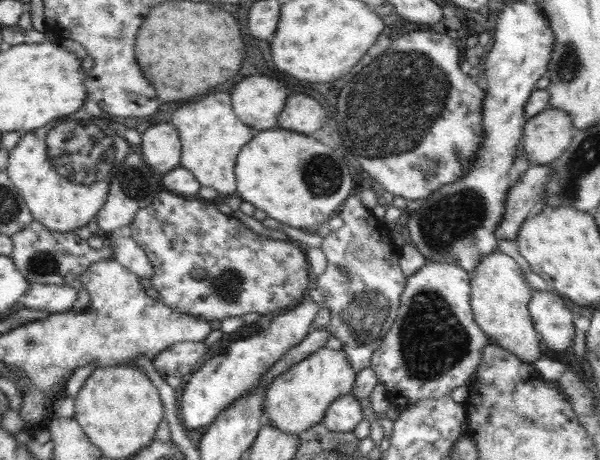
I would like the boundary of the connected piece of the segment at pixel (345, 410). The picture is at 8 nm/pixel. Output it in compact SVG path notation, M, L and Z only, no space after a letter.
M348 393L340 395L328 406L323 425L332 432L353 432L362 419L358 398Z

